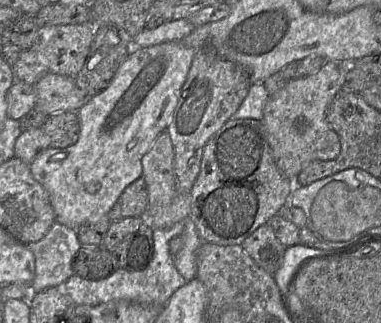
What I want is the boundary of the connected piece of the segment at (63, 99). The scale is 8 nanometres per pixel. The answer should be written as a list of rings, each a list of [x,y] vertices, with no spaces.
[[[46,73],[36,84],[35,107],[42,113],[50,116],[55,113],[77,112],[87,97],[78,90],[74,77]]]

